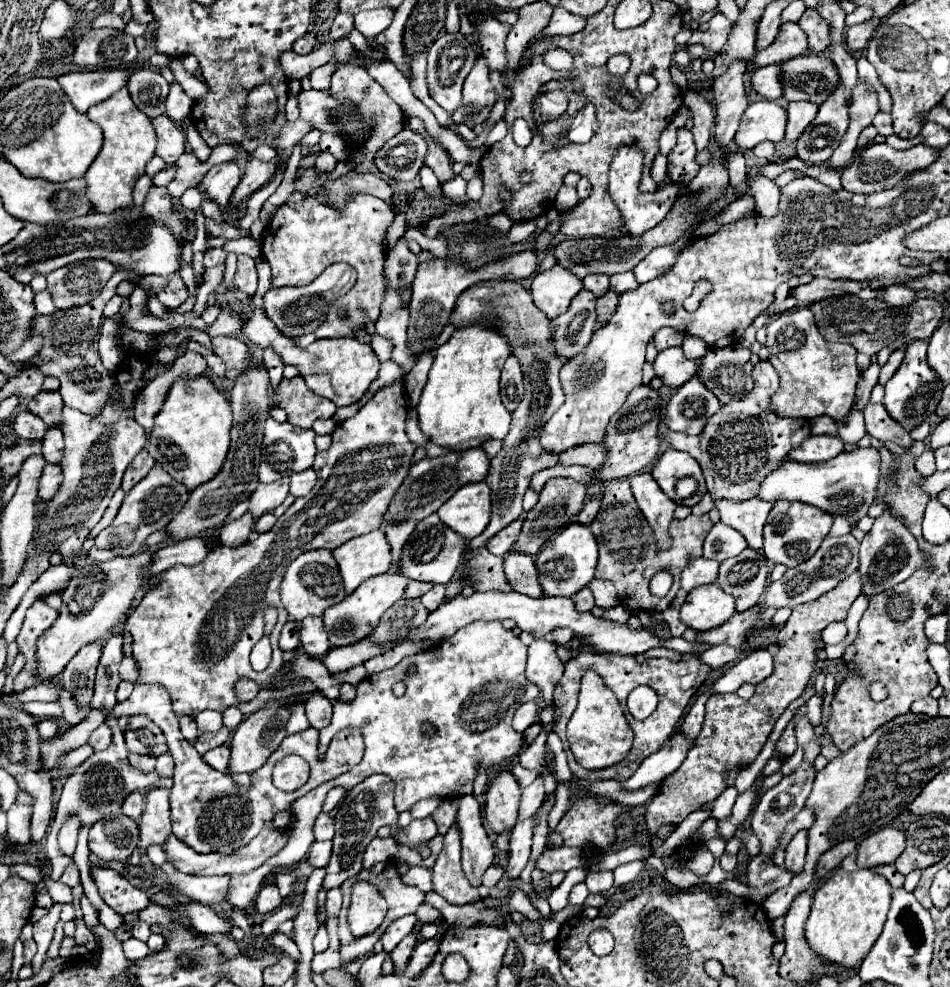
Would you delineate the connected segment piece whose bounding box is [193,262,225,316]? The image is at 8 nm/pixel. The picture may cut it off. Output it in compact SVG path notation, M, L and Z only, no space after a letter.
M225 262L220 263L214 267L206 270L201 287L198 288L198 294L196 302L193 308L193 312L197 316L201 316L203 310L206 307L208 296L214 289L216 289L223 279L225 270Z

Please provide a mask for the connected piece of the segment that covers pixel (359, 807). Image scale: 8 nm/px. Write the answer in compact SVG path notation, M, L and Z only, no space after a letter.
M370 775L370 779L364 779L350 793L344 795L334 817L336 835L332 839L334 849L332 849L332 857L326 867L326 879L322 885L324 891L330 891L332 887L340 887L348 877L356 875L362 869L362 853L366 845L376 837L376 831L382 825L390 825L390 837L398 843L398 834L402 828L398 825L398 811L394 809L392 799L394 799L394 783L392 779L388 779L388 775Z

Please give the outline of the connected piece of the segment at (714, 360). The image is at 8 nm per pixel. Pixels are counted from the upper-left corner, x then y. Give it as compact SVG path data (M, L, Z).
M732 345L724 349L710 349L706 357L702 357L700 377L722 405L732 399L742 399L748 395L748 389L754 387L750 355L750 349Z

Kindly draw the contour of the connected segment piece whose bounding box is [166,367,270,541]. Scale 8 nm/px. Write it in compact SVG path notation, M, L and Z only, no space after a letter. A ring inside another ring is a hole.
M254 367L246 373L242 373L236 379L236 385L230 393L230 407L234 413L234 425L230 431L230 449L224 461L224 467L218 471L216 477L212 477L208 483L202 483L194 491L190 491L188 503L182 507L182 511L172 519L168 525L168 533L172 537L188 539L194 535L202 535L204 531L212 527L220 527L226 515L242 501L250 497L250 493L258 485L258 465L260 465L260 451L262 451L262 429L264 421L270 411L270 399L268 399L268 371L264 367Z

